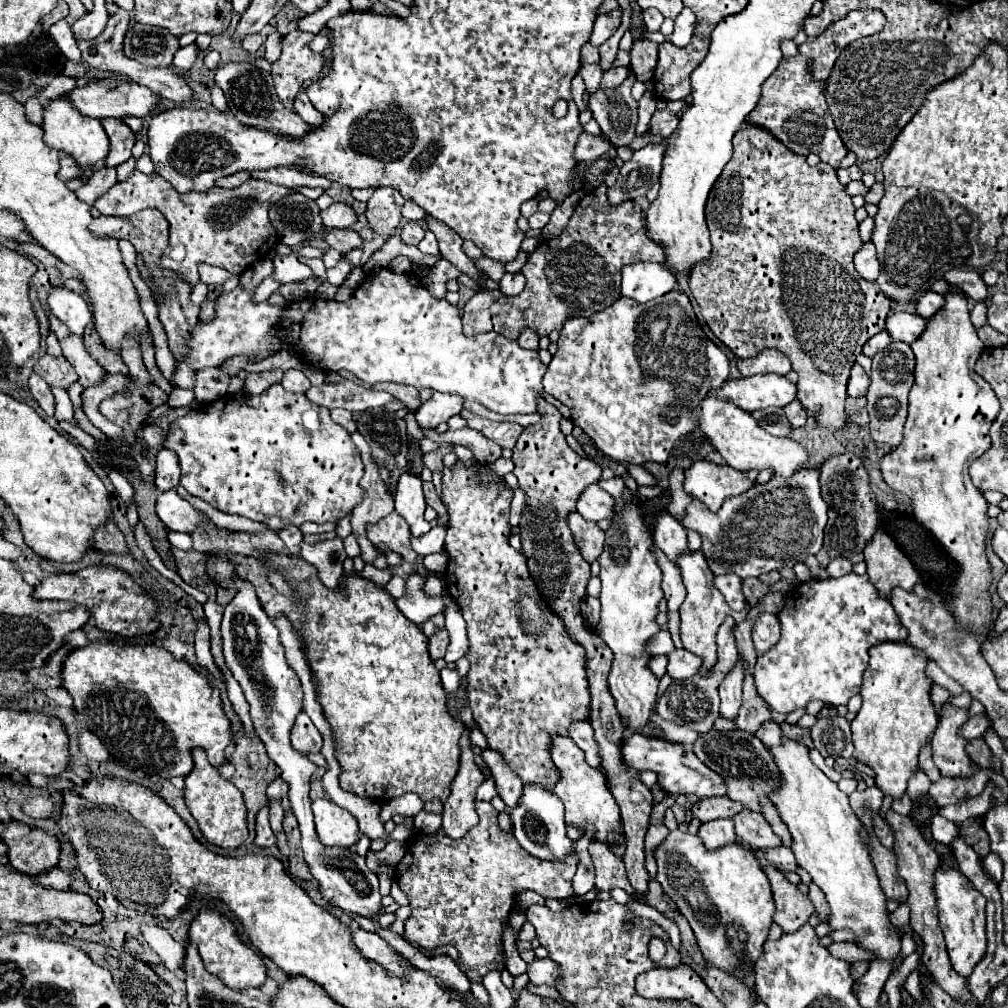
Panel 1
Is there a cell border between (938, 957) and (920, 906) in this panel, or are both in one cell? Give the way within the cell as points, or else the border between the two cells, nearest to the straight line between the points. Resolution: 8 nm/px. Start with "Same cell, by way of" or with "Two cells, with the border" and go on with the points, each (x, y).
Same cell, by way of (941, 956), (927, 911)

